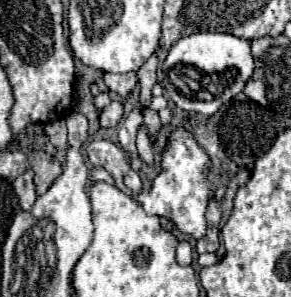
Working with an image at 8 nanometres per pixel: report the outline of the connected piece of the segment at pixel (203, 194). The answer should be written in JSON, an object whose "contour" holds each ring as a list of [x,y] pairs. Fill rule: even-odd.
{"contour":[[[176,129],[170,135],[170,143],[162,153],[162,171],[152,183],[152,189],[148,193],[132,195],[128,189],[126,193],[134,197],[148,215],[168,215],[176,223],[176,227],[194,237],[200,239],[206,235],[206,205],[210,201],[210,183],[208,183],[208,167],[210,159],[206,151],[196,143],[196,139],[186,129]]]}

